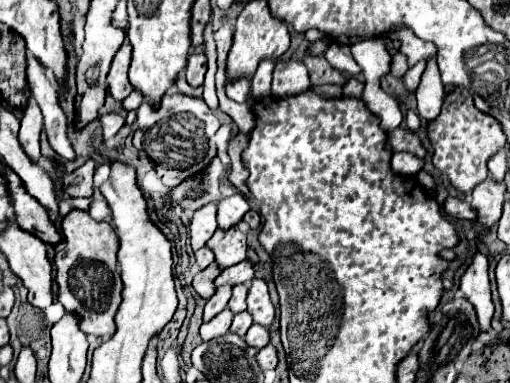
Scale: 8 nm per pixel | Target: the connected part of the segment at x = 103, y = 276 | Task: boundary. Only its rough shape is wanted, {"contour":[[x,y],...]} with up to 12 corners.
{"contour":[[72,210],[56,246],[58,300],[114,336],[118,236]]}

